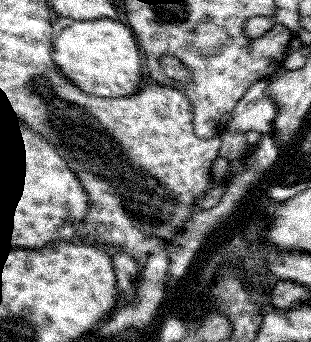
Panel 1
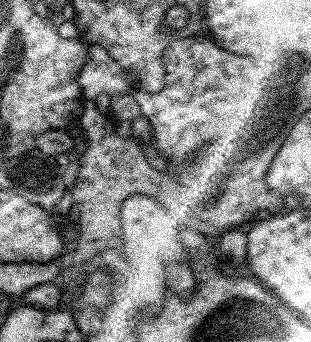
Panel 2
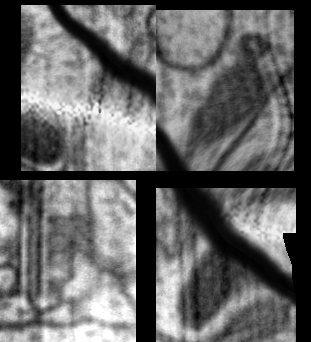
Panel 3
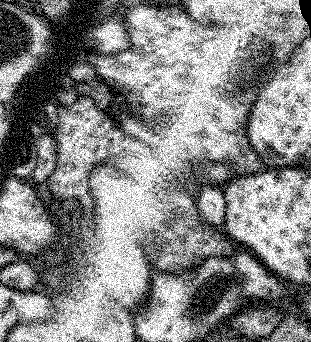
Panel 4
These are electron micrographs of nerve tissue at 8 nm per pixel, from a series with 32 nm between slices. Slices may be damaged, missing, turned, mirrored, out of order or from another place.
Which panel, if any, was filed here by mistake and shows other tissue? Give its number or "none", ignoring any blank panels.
none

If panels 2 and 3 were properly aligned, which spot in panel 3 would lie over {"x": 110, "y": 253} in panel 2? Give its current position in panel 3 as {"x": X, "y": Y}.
{"x": 73, "y": 232}

